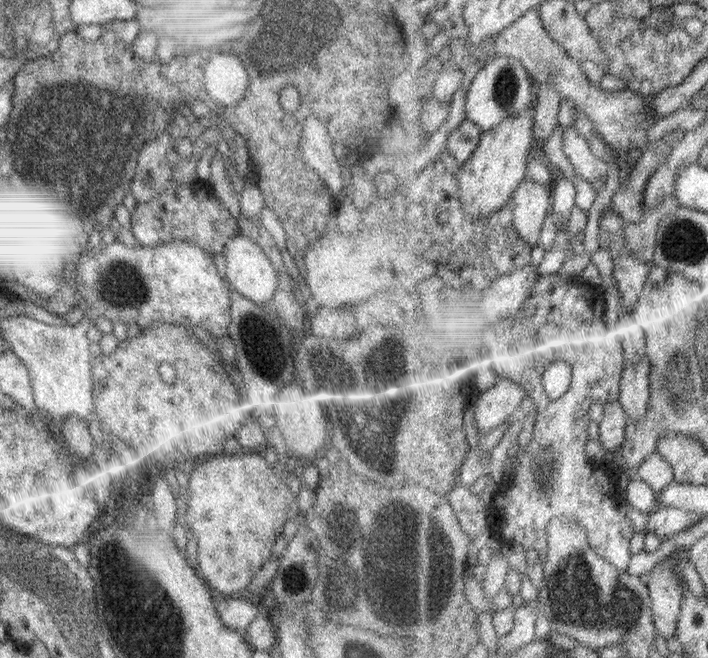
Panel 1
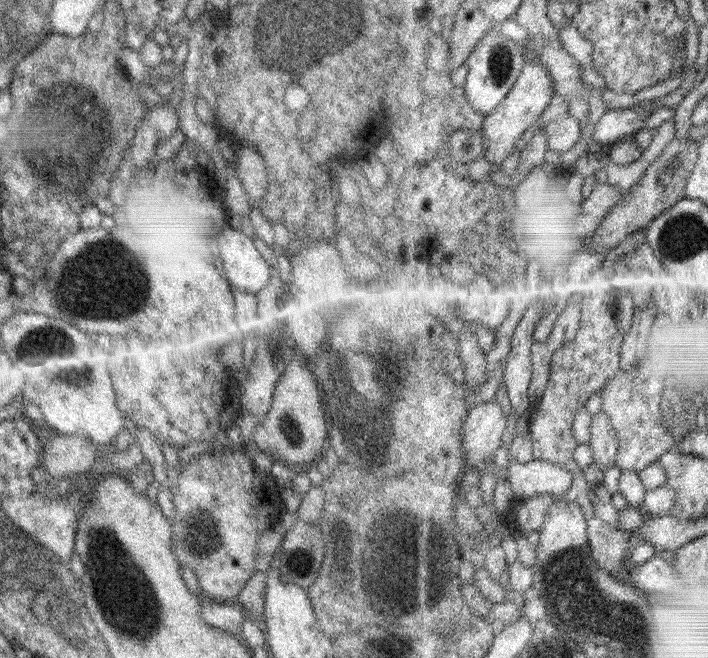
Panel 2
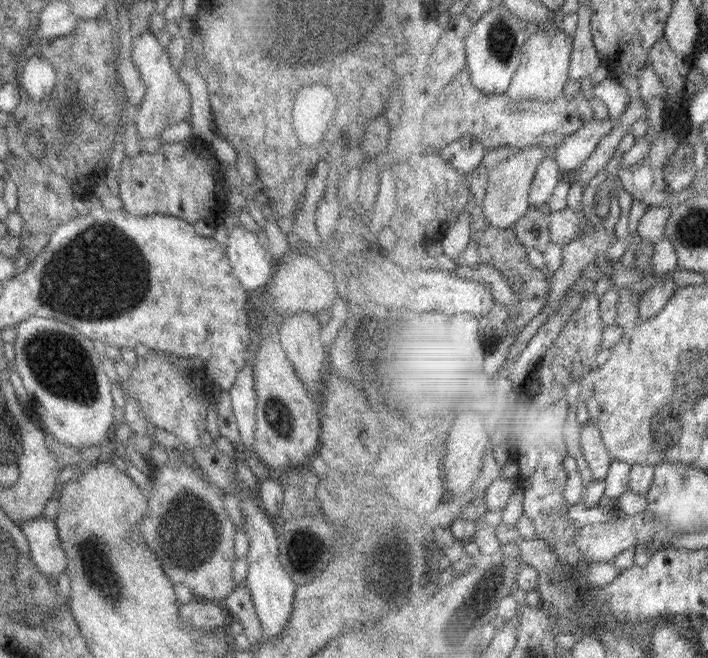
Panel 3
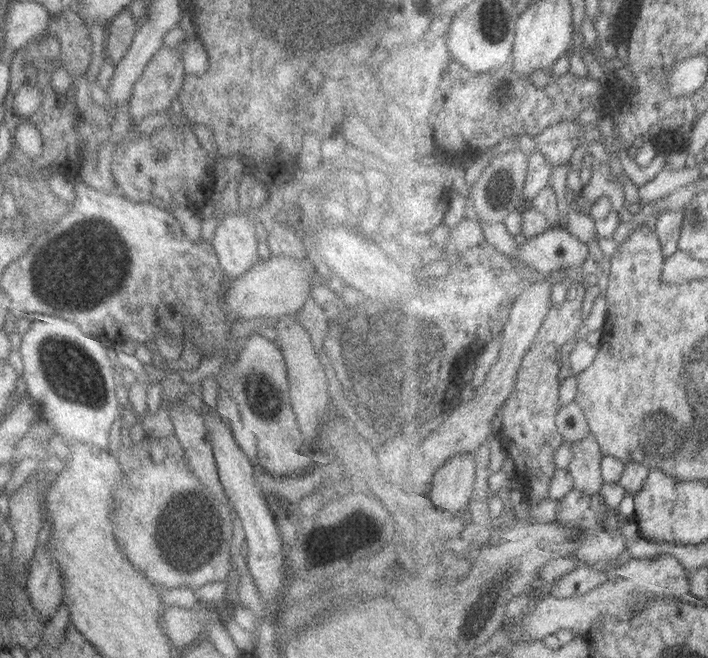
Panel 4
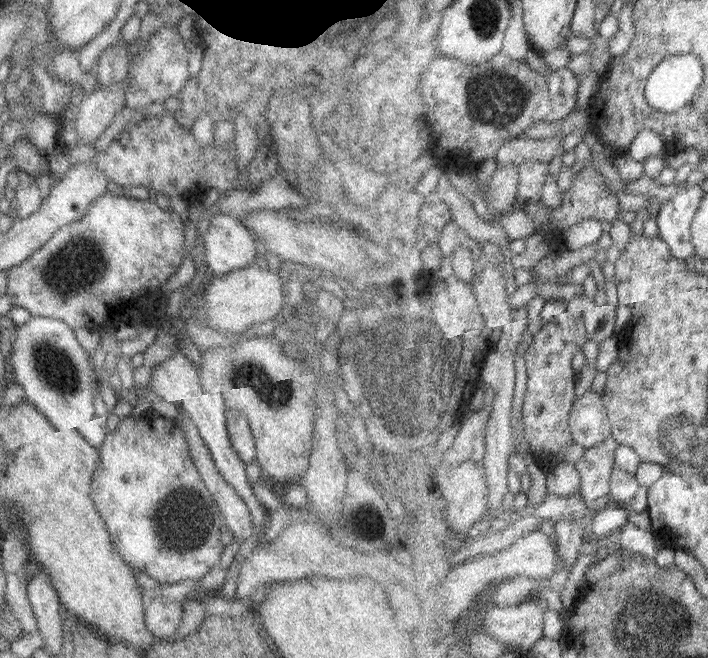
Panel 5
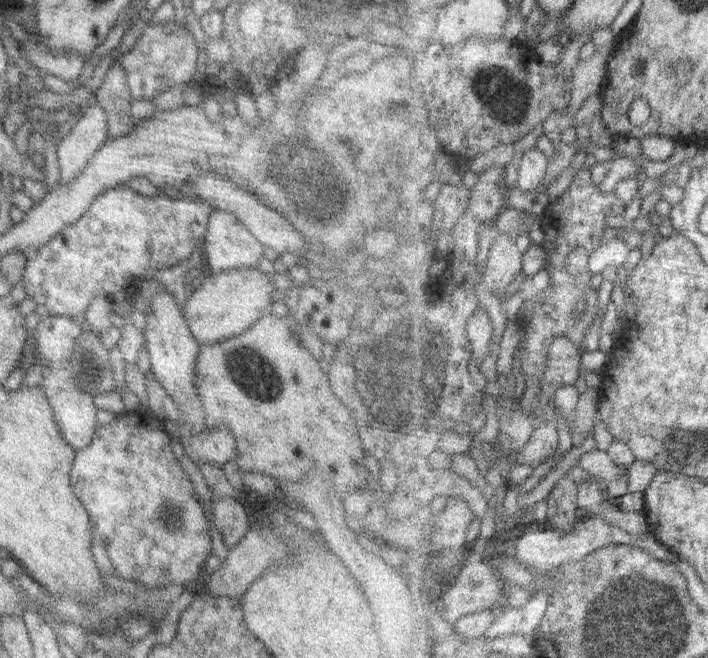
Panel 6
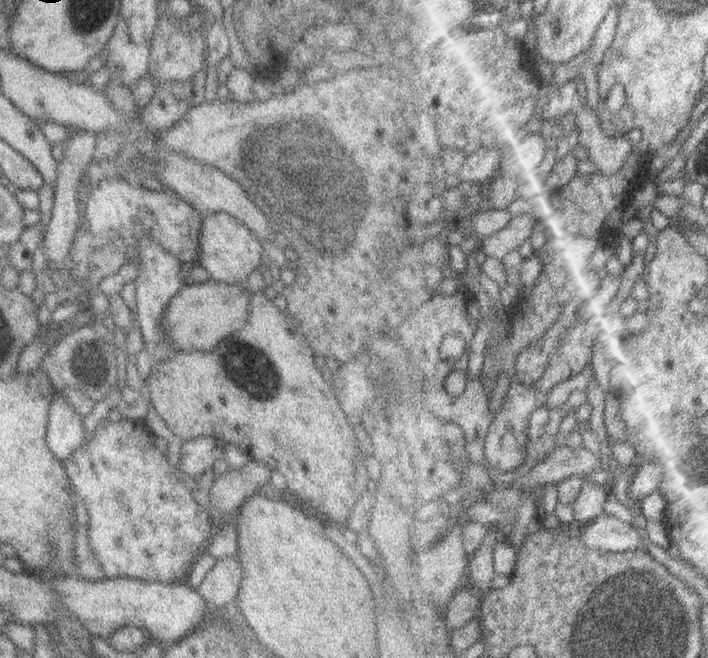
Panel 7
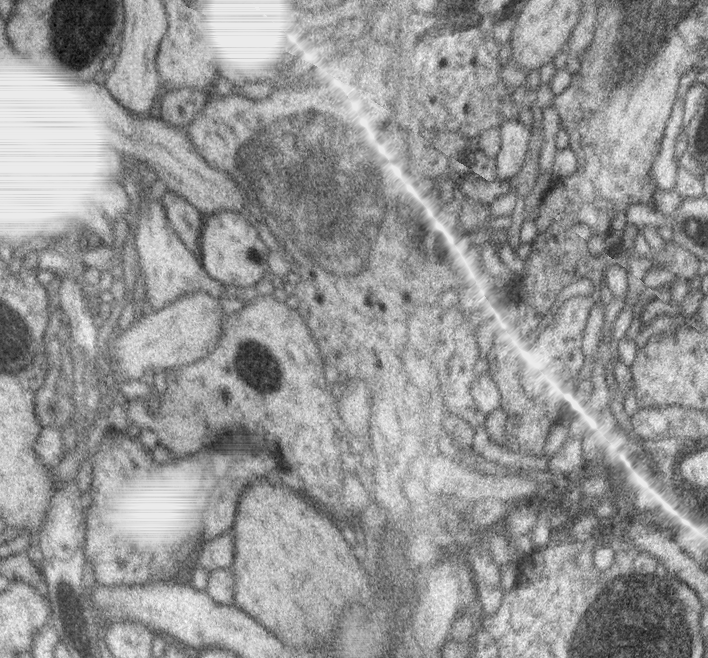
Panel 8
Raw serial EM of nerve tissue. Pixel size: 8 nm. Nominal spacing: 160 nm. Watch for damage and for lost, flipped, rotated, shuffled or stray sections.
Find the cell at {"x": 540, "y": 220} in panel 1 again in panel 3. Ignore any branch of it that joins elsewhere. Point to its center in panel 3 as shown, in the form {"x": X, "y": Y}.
{"x": 550, "y": 173}

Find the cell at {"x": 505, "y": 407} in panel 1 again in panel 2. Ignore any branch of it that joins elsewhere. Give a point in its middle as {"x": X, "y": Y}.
{"x": 483, "y": 431}

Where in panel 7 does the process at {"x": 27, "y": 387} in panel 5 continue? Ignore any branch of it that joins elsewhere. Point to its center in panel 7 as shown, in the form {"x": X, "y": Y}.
{"x": 64, "y": 426}

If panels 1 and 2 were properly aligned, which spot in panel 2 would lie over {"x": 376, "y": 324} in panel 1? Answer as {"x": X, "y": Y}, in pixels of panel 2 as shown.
{"x": 388, "y": 321}

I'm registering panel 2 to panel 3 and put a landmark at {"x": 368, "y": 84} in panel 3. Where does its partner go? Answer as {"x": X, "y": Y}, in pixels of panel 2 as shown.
{"x": 362, "y": 85}

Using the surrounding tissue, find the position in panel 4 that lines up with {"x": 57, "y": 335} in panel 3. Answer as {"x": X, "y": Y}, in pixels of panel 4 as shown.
{"x": 64, "y": 338}

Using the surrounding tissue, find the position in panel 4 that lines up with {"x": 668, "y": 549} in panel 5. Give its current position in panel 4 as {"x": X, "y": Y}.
{"x": 653, "y": 548}

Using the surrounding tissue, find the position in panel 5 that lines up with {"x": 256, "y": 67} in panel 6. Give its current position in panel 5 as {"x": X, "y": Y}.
{"x": 248, "y": 69}

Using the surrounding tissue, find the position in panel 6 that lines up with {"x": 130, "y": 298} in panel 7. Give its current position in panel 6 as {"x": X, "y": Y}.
{"x": 128, "y": 294}

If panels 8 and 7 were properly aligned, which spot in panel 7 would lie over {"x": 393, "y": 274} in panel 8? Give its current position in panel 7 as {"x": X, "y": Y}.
{"x": 383, "y": 269}

